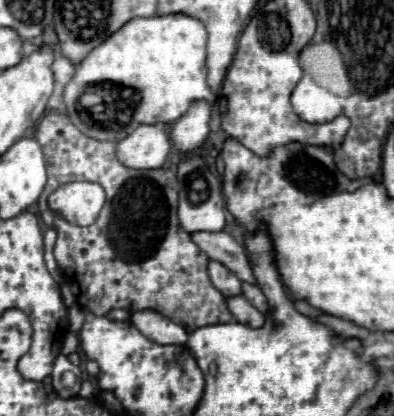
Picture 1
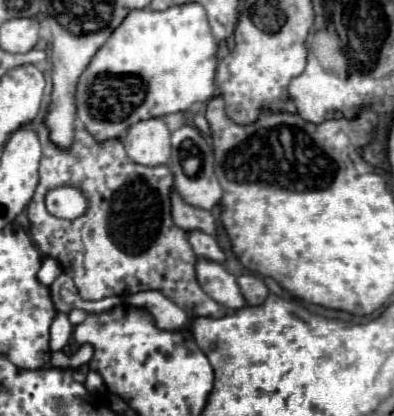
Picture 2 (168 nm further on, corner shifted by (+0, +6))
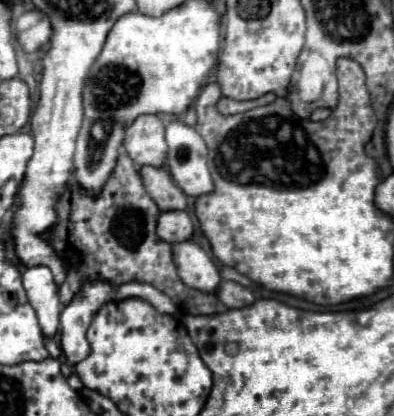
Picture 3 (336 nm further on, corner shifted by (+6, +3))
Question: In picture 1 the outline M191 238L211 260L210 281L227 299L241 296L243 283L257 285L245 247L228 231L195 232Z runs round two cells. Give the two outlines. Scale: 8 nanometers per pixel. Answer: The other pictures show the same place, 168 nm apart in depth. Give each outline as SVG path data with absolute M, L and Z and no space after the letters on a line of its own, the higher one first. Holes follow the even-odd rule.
M228 231L195 232L191 234L191 238L198 248L206 253L209 260L228 268L242 280L242 283L257 285L245 247L240 246Z
M211 261L209 263L209 275L213 286L227 299L234 299L235 296L241 296L242 280L233 274L233 272L230 272L228 268L222 266L222 264Z

